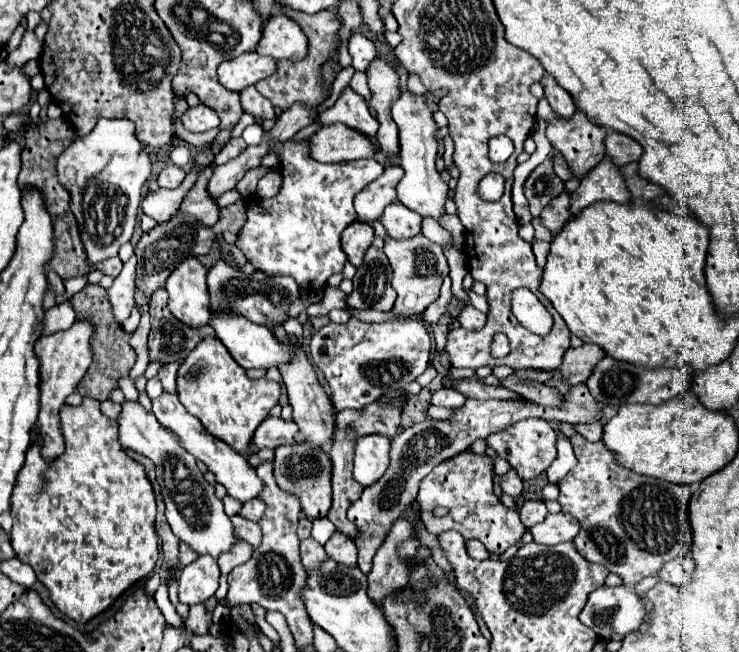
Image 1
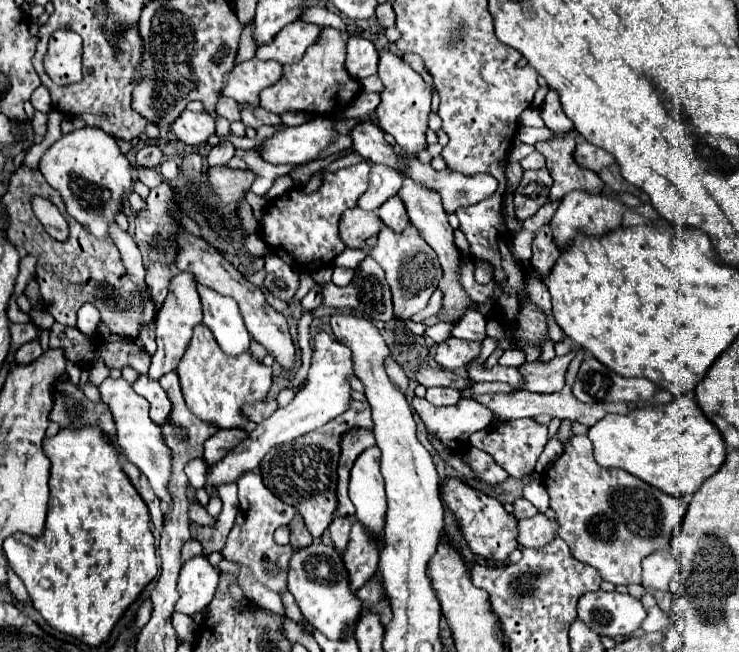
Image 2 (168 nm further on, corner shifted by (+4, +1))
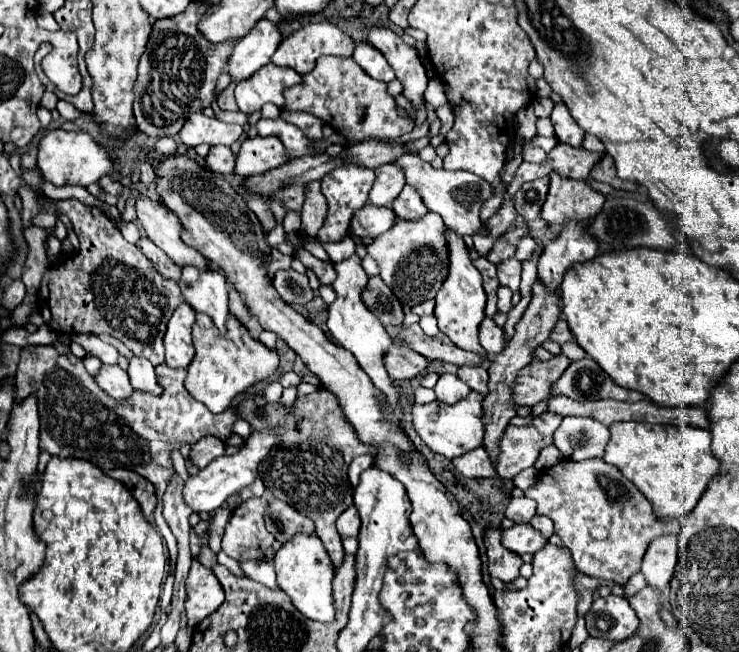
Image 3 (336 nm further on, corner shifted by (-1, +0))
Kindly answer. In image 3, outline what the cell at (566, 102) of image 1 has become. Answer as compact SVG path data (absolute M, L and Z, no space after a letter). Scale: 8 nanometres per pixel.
M561 101L555 103L555 109L551 113L551 121L553 121L553 127L555 127L555 135L561 143L567 143L567 145L573 145L573 147L581 145L585 131L579 129L579 125L575 123L575 119L569 115L567 107Z

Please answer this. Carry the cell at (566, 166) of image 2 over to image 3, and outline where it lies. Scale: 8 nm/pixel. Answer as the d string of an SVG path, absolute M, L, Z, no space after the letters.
M551 173L551 185L541 217L549 225L563 225L567 219L591 219L601 211L603 203L605 197L587 181L573 181L559 173Z

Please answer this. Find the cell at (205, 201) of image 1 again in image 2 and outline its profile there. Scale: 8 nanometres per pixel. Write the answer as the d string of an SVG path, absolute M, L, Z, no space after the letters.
M228 166L220 168L210 168L208 170L208 180L218 196L220 202L238 202L246 196L254 182L256 174L252 170L232 170Z

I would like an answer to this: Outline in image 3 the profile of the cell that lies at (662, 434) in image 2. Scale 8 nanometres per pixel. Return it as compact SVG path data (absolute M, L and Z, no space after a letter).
M621 421L613 423L609 431L611 439L603 461L621 469L653 503L659 517L685 517L697 505L709 481L719 473L721 461L711 453L711 433L707 429Z

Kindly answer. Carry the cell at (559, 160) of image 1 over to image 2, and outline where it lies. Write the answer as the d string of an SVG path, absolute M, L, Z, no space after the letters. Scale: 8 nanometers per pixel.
M532 152L524 160L520 160L520 164L524 170L540 170L544 168L544 156L540 156L538 152Z

